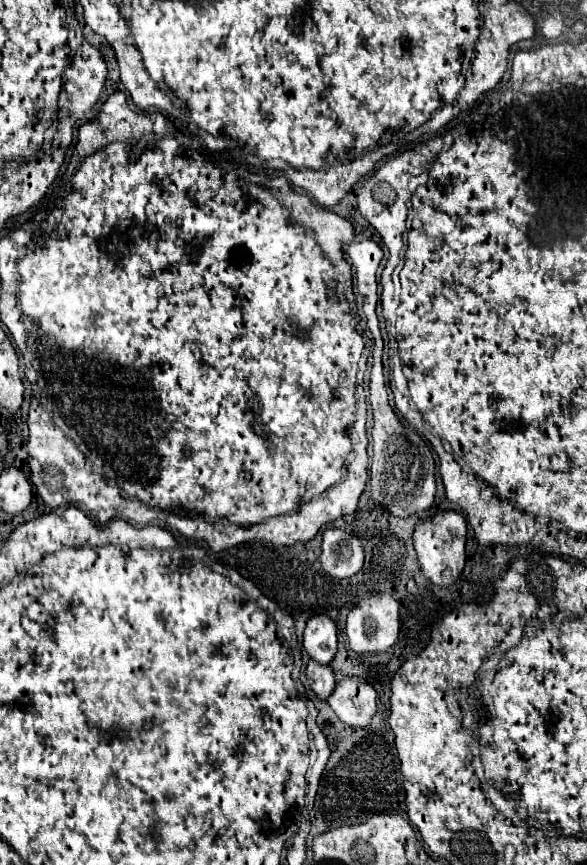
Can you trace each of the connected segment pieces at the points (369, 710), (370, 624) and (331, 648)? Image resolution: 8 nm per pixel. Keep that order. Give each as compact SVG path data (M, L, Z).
M344 677L328 695L328 705L350 727L368 727L378 709L376 689L358 677Z
M370 593L360 599L360 603L348 613L346 635L350 641L350 649L358 655L362 653L382 653L392 647L398 639L400 631L400 603L390 593Z
M312 615L304 629L304 649L310 659L328 665L336 653L336 623L326 615Z

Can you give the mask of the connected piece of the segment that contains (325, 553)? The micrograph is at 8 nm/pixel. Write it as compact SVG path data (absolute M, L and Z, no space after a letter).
M326 529L320 561L328 575L336 579L352 577L362 569L364 547L356 537L344 533L342 529Z

